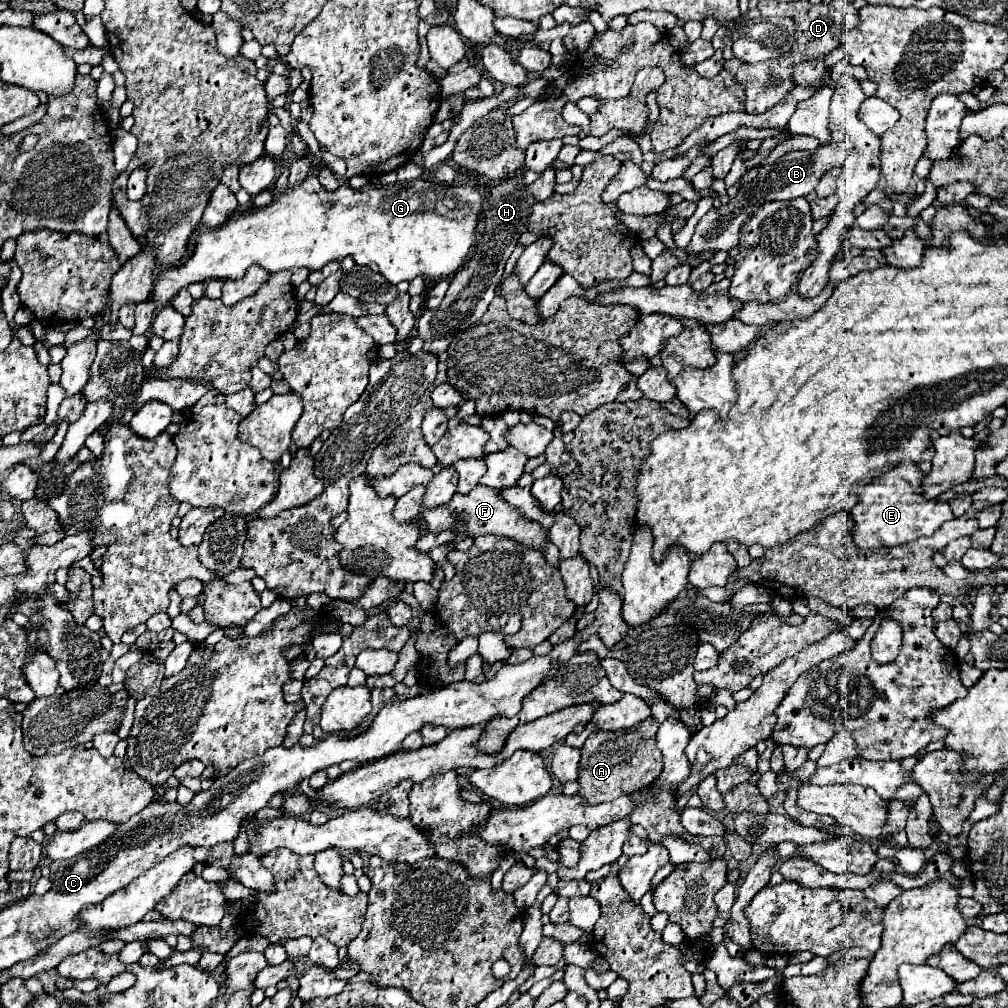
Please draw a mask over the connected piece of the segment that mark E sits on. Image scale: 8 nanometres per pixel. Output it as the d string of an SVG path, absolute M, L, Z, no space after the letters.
M899 462L887 474L875 478L859 490L859 502L851 510L851 518L855 522L853 538L859 548L883 548L911 542L919 536L931 536L943 522L955 518L947 502L925 500L917 494L921 486L923 472L911 462Z

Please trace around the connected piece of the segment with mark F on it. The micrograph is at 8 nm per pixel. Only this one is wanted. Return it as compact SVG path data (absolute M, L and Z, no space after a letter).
M481 484L475 490L471 490L469 494L453 494L447 504L425 510L423 518L425 518L431 532L455 530L457 534L469 534L471 538L477 538L481 534L499 534L499 536L523 542L525 546L537 548L537 550L543 550L545 540L547 540L547 530L543 530L537 522L523 520L519 510L509 506L499 496L499 490L491 490L487 486L481 486Z

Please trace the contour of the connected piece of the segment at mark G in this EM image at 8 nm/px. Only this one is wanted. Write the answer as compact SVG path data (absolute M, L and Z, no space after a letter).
M307 176L299 186L295 188L287 188L283 194L275 196L275 200L265 206L265 208L249 208L249 210L243 210L243 212L233 212L221 226L217 228L211 228L211 230L201 230L195 238L195 248L193 248L193 254L179 266L173 266L173 268L165 268L157 282L155 282L155 288L153 288L153 294L151 294L151 302L157 302L157 304L167 304L175 298L175 294L179 294L179 290L187 288L189 284L193 282L205 282L205 280L211 280L211 278L219 278L219 280L237 280L237 278L243 278L243 274L247 272L249 266L253 264L259 264L261 268L269 270L269 272L281 272L281 270L299 270L299 268L307 268L307 270L321 270L325 264L333 262L333 260L343 260L347 256L353 256L353 260L361 266L371 266L375 264L379 268L379 272L391 282L391 284L399 284L401 280L407 280L411 282L413 278L417 276L423 276L423 278L451 278L469 258L469 250L471 250L471 244L473 244L473 238L475 238L475 228L477 228L477 220L479 220L479 212L481 212L481 204L483 198L479 196L479 192L471 186L443 186L443 184L437 184L437 182L429 182L429 180L423 180L423 178L417 178L417 180L411 180L411 182L397 182L393 186L387 186L387 188L379 188L379 186L363 186L361 190L353 190L351 186L339 186L337 190L333 192L327 192L323 190L323 186L319 184L317 176Z

